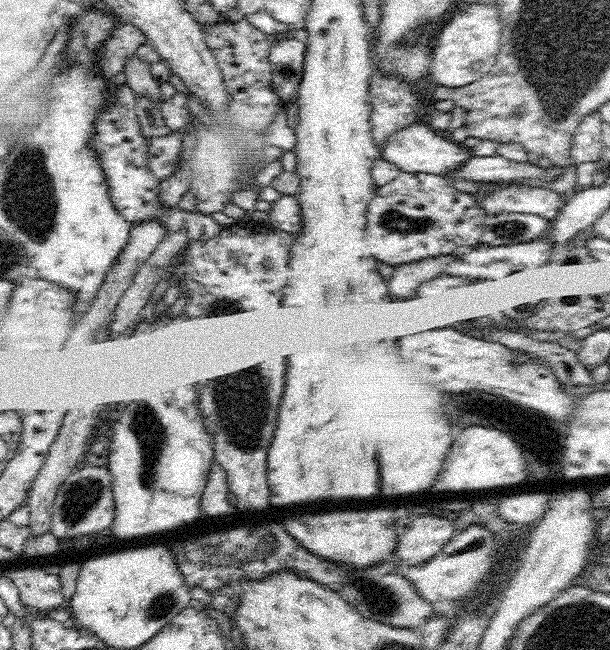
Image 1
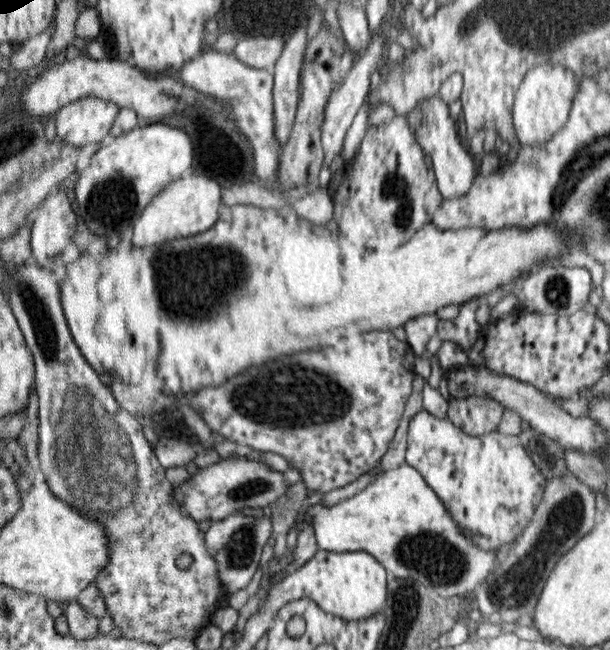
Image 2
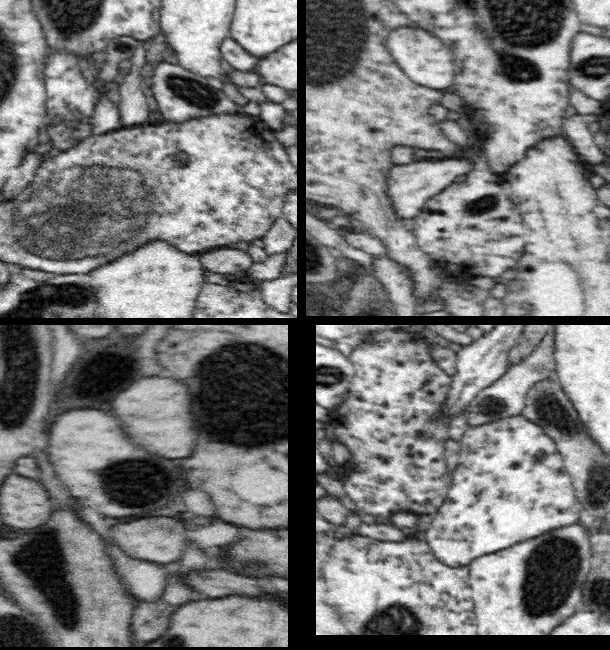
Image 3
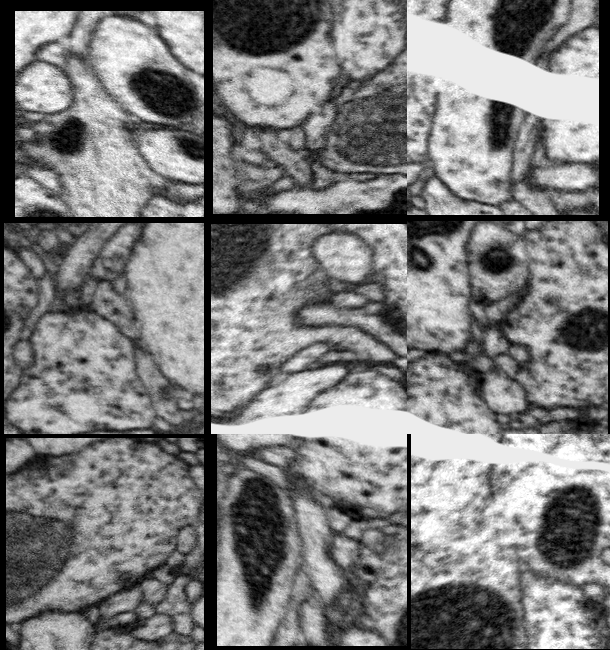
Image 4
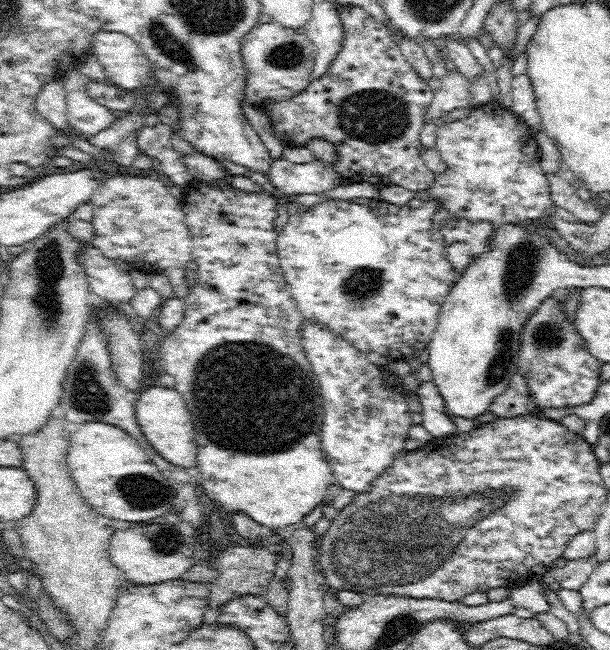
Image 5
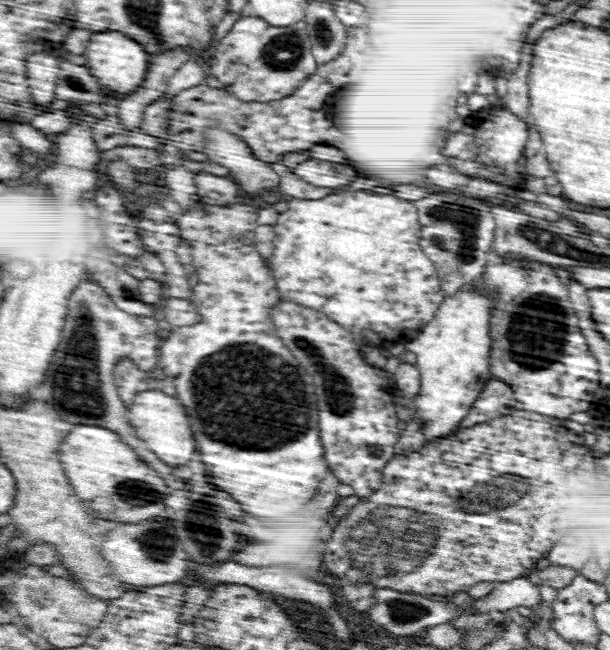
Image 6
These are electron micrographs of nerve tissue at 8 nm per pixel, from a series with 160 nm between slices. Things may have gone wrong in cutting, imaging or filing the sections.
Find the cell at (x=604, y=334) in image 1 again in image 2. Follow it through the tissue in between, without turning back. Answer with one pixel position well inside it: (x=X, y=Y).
(x=260, y=52)

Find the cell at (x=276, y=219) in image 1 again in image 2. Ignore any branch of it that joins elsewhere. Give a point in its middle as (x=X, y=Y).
(x=419, y=331)

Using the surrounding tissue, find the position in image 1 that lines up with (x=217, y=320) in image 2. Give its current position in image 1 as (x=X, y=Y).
(x=317, y=436)

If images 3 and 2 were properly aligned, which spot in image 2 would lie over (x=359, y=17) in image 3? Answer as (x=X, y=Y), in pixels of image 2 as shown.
(x=568, y=21)

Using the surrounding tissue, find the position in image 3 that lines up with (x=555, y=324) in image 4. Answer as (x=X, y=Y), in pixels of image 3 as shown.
(x=376, y=425)

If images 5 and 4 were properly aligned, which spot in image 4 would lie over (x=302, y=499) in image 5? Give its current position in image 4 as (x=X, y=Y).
(x=307, y=94)

